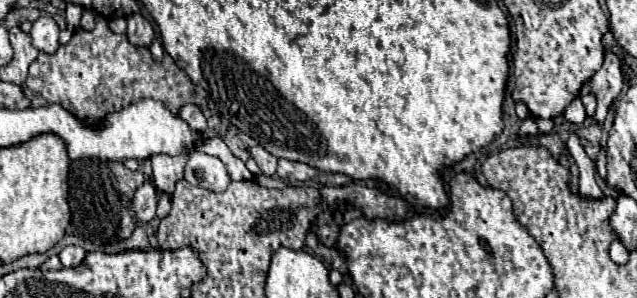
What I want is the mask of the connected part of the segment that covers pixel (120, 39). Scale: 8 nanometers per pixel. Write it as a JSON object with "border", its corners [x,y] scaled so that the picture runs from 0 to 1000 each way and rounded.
{"border":[[[154,54],[148,101],[138,107],[122,94],[113,134],[104,154],[94,154],[88,181],[66,174],[57,208],[47,215],[47,248],[38,268],[35,302],[50,336],[53,362],[94,349],[141,423],[157,416],[166,376],[195,362],[223,329],[254,336],[273,383],[286,349],[308,342],[301,268],[264,181],[245,208],[229,154],[210,154],[195,114],[179,114],[170,94],[170,67],[160,54]]]}

